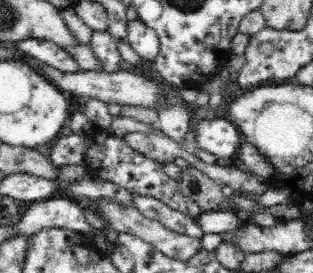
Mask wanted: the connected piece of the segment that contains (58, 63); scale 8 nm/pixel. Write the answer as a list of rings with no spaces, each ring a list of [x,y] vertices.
[[[26,39],[16,44],[26,57],[39,60],[48,66],[53,66],[62,72],[78,72],[80,70],[76,59],[60,45],[49,40]]]

